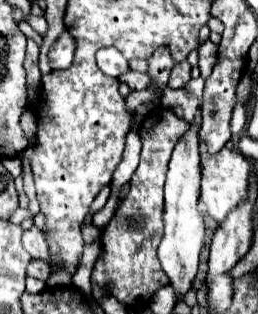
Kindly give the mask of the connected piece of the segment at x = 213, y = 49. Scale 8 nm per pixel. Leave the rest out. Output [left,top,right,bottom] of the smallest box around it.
[199,41,217,79]

